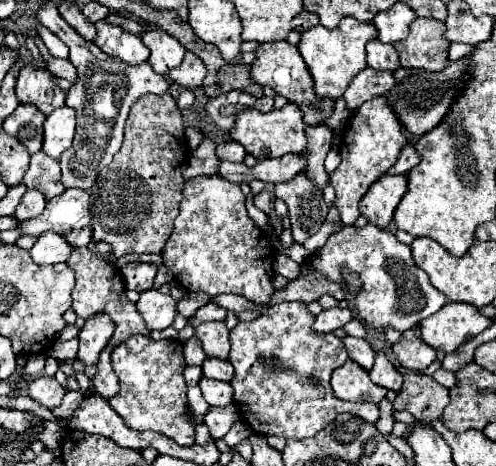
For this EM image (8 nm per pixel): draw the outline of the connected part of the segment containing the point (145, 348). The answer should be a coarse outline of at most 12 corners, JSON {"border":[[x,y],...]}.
{"border":[[178,339],[110,353],[112,409],[130,429],[194,443]]}

